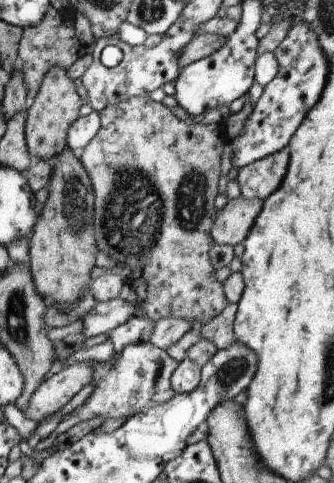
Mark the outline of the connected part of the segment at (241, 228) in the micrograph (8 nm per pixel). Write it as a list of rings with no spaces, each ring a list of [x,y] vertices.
[[[239,196],[227,199],[221,210],[217,211],[210,228],[210,237],[215,244],[242,244],[253,221],[262,207],[262,200],[244,199]]]

